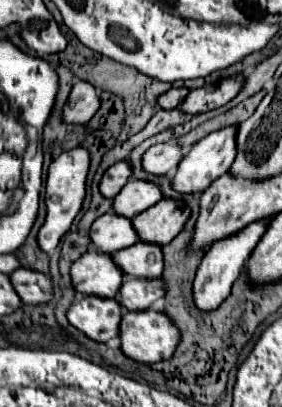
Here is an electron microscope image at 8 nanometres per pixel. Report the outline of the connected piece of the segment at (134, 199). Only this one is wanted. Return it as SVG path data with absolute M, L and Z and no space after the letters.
M129 180L127 186L123 186L123 190L115 196L113 208L117 214L133 218L135 214L141 214L143 210L157 204L161 198L163 198L163 192L155 182Z

